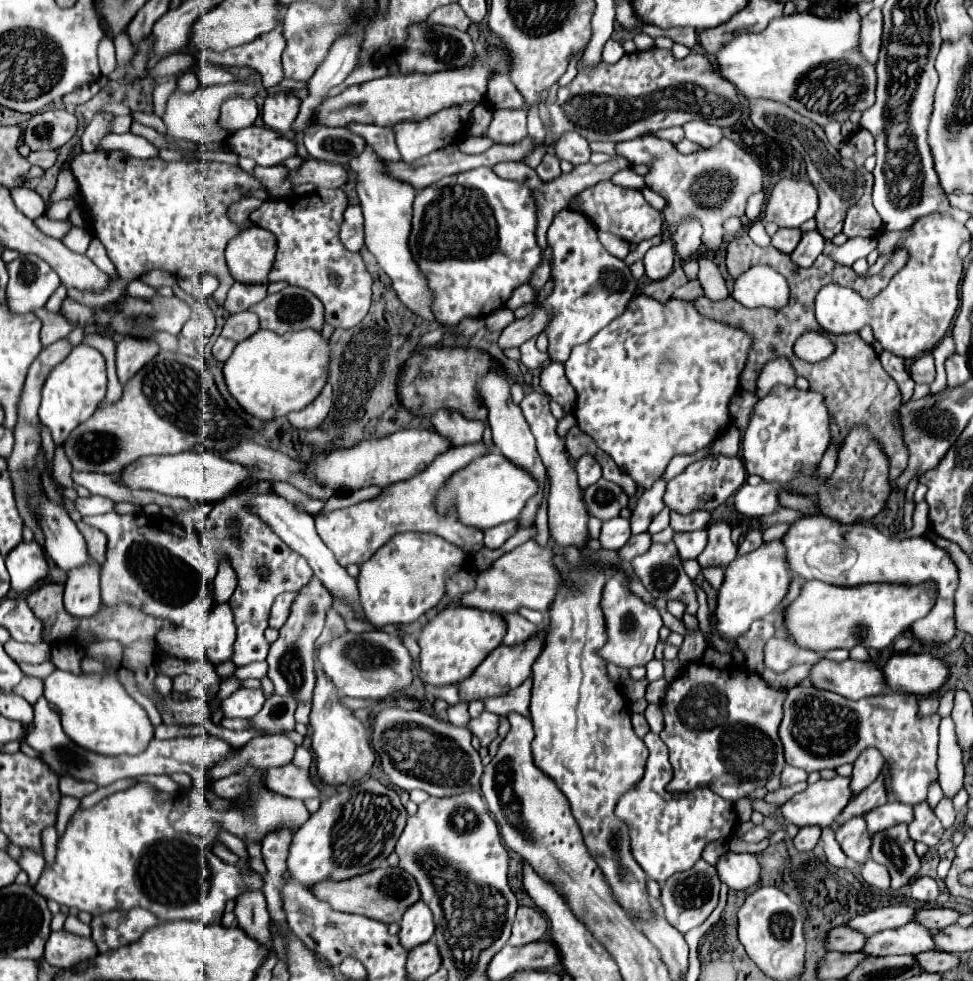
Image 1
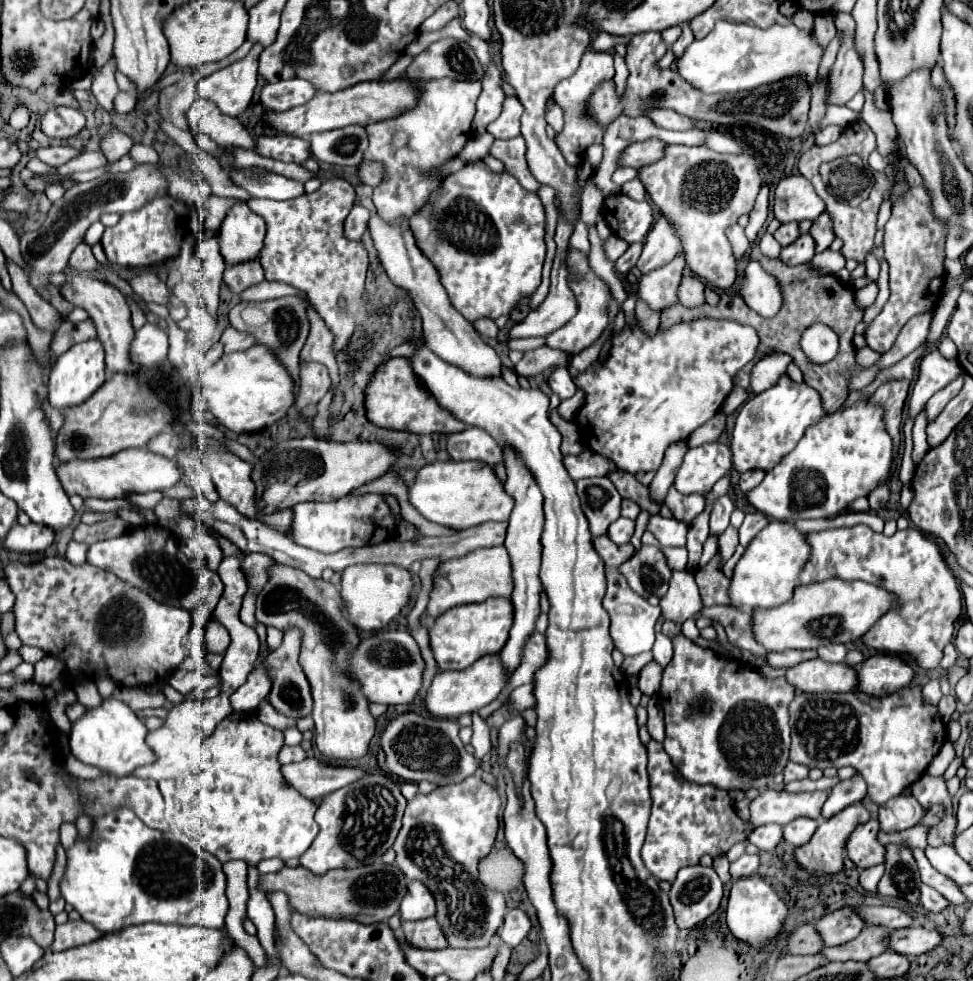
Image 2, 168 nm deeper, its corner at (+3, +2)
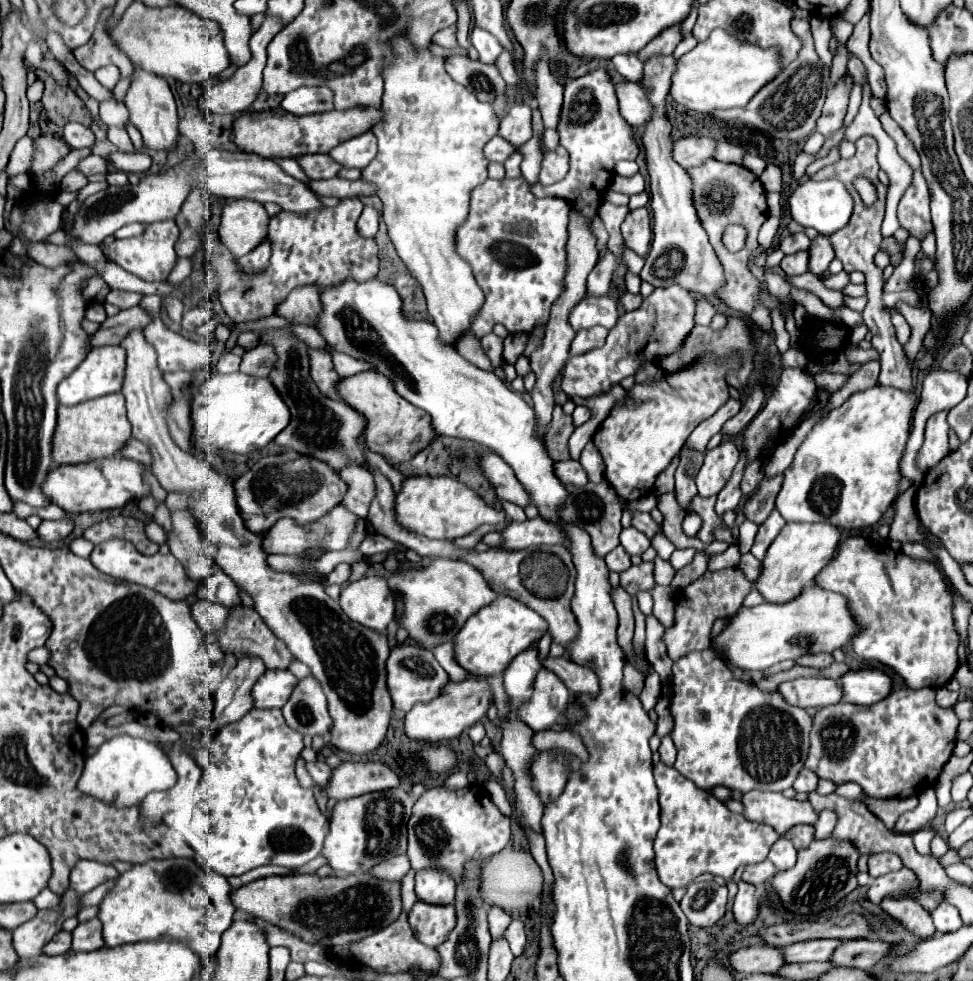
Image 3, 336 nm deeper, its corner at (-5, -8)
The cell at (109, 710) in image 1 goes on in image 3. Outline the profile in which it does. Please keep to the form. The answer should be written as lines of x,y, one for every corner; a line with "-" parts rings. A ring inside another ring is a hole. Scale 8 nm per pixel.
118,734
106,740
92,754
92,758
86,760
78,788
84,794
90,794
104,802
114,802
116,806
134,806
134,804
140,804
144,796
152,790
172,788
176,784
176,778
178,776
168,756
160,750
160,746
144,738
132,738
128,734

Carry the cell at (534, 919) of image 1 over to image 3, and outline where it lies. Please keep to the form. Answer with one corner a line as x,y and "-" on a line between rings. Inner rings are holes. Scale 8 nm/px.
512,920
512,924
506,930
506,940
514,952
514,956
520,956
524,952
526,946
526,932
524,932
524,924
522,920

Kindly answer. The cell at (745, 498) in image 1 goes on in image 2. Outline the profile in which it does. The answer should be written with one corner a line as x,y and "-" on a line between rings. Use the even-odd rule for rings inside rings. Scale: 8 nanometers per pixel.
870,394
854,402
852,406
842,406
840,410
826,414
818,424
808,426
796,448
786,454
774,470
768,470
764,480
746,494
748,502
776,520
800,520
800,518
830,518
848,510
848,506
862,496
868,496
874,488
888,482
894,462
892,438
886,432
884,408
870,402

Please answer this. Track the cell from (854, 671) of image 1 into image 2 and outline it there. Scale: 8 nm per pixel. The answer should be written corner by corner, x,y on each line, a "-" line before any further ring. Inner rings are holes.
820,658
806,660
802,664
790,666
786,670
786,680
800,692
852,692
856,690
854,668
840,664
830,664

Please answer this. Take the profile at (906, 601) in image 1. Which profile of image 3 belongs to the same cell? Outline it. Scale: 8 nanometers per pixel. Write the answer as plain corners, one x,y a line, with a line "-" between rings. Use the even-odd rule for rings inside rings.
808,586
804,588
804,592
794,598
788,604
758,604
754,608
740,608
736,616
732,616
728,628
714,638
712,648
718,650
722,648
726,652
726,658
732,666
742,668
742,670
766,670
782,660
796,660
802,654
818,654
818,652
828,652
832,654
834,650
844,648
846,644
852,642
852,638
860,632
860,624
856,622
856,616
850,612
850,604
848,600
844,600
844,596
836,594
836,592
828,592
822,590
818,586

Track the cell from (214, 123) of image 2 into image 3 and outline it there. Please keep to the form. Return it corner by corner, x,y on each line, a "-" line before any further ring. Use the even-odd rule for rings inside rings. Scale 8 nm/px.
272,158
280,168
284,168
284,172
288,172
290,176
294,176
294,178
298,178
298,180
302,180
302,182
306,182
308,180
308,176
302,172
302,168
298,166
298,162
294,160
294,158
290,158
290,160
278,160
278,158

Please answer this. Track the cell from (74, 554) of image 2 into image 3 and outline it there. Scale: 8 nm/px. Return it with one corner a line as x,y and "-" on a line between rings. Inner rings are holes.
78,538
78,540
74,540
74,542
70,544
70,550
72,550
74,554
82,556
82,558
90,558
90,554
92,554
94,546
92,546
88,540
84,540
84,538

